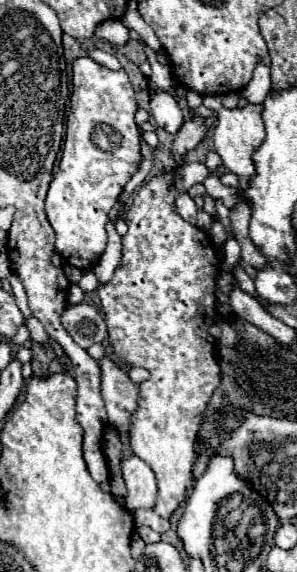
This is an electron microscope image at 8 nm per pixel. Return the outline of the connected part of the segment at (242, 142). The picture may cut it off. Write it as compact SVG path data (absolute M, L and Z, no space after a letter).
M217 94L203 95L203 105L218 113L219 120L217 120L217 126L213 128L213 146L215 146L215 152L221 156L225 168L237 176L249 176L251 178L255 174L251 154L263 142L263 120L261 120L263 106L261 104L247 104L245 108L227 110L222 105L221 96L217 96Z

